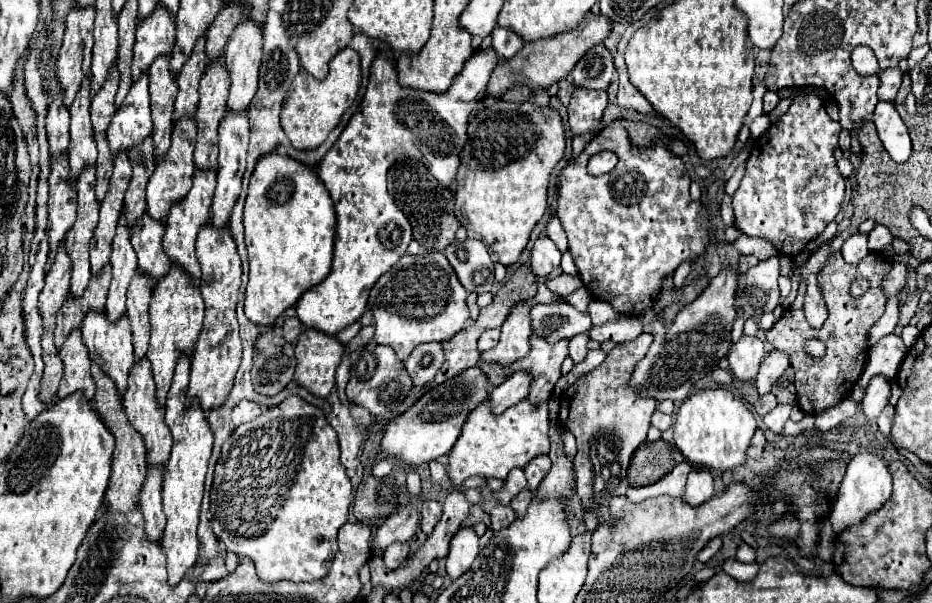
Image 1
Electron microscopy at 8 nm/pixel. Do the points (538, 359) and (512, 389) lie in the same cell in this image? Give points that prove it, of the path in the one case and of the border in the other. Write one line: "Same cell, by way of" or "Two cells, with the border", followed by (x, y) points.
Two cells, with the border (509, 373), (515, 373), (516, 371), (529, 371), (532, 373), (534, 381), (530, 385), (527, 400)

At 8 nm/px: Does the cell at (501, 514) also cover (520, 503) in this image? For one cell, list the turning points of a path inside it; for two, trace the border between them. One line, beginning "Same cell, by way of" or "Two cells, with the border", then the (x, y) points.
Two cells, with the border (508, 504), (514, 510), (514, 513), (516, 514), (517, 518)

